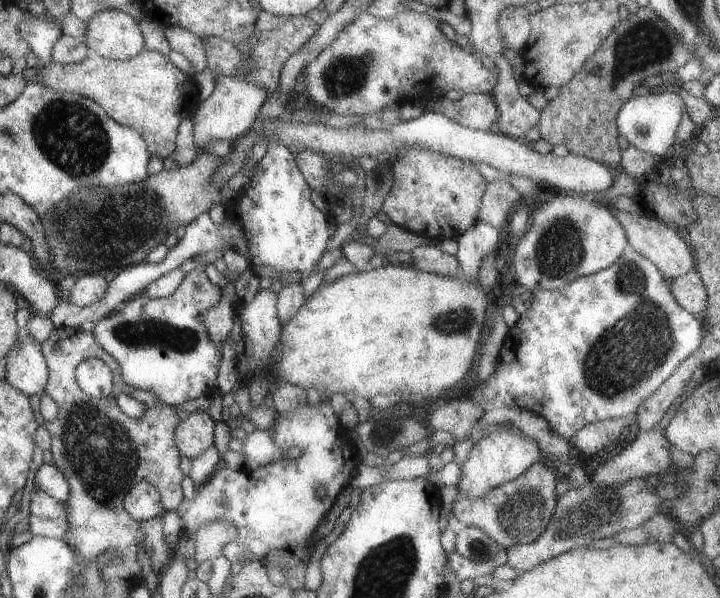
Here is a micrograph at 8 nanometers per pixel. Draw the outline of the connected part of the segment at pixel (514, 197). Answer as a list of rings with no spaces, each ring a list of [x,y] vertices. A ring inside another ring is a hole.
[[[486,180],[485,192],[481,195],[477,221],[481,221],[500,229],[509,210],[522,201],[517,190],[507,181]]]

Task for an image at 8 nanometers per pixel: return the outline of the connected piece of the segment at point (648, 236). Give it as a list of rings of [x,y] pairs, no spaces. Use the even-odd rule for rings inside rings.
[[[615,211],[615,218],[623,226],[628,246],[643,258],[647,258],[668,282],[694,268],[692,252],[689,251],[688,246],[685,246],[685,240],[671,227],[645,215],[624,211]]]

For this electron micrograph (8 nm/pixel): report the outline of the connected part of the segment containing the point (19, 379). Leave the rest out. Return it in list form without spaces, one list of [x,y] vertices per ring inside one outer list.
[[[26,326],[18,329],[15,344],[1,361],[5,362],[5,381],[11,388],[23,396],[41,392],[47,382],[47,367],[41,347],[31,338]]]

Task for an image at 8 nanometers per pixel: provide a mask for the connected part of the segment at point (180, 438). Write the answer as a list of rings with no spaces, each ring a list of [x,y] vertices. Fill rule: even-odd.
[[[191,412],[179,419],[173,431],[175,448],[181,456],[193,460],[213,442],[215,422],[205,412]]]

